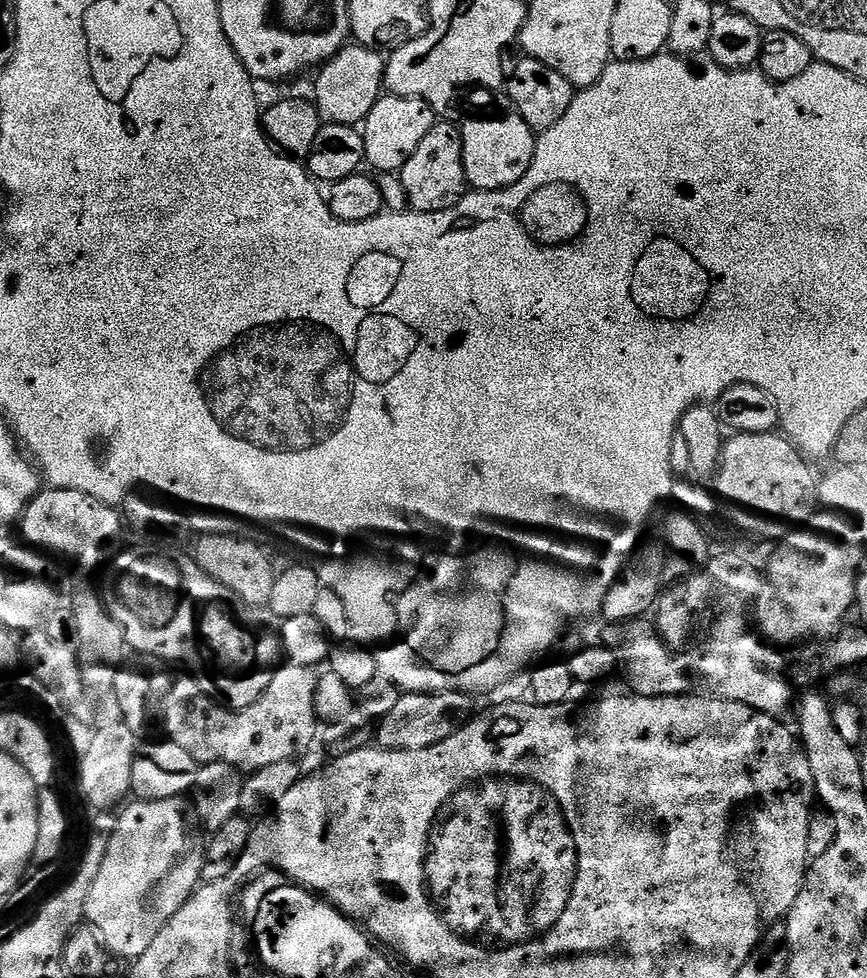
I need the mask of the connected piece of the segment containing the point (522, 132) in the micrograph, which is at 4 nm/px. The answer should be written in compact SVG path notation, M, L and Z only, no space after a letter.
M511 103L496 104L493 108L484 108L480 116L468 116L464 124L459 125L462 134L462 158L466 166L466 178L473 189L482 192L493 192L514 186L530 170L530 162L534 158L536 149L537 133L525 122L522 114L518 114Z

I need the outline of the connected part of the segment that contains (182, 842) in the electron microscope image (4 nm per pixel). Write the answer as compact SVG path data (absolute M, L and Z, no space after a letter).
M180 798L136 800L129 803L123 809L125 812L121 814L112 836L107 837L108 849L102 862L102 870L98 870L94 886L90 886L90 898L84 907L84 915L87 923L100 931L106 947L119 956L121 961L135 962L142 954L146 954L150 950L150 942L154 942L165 926L180 915L182 906L201 883L199 880L204 872L206 840L196 833L197 825L190 815L189 805L187 808L184 803Z

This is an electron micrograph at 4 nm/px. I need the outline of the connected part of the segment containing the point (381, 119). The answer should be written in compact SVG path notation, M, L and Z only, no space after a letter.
M381 95L362 125L364 134L364 159L369 169L380 174L399 173L401 166L418 150L418 142L430 134L438 117L426 100L416 96Z

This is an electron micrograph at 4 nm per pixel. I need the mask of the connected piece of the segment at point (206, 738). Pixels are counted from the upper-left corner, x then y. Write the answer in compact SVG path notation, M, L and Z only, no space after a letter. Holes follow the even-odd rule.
M291 662L285 663L283 666L277 667L273 673L272 682L268 689L262 694L262 698L258 698L258 702L254 702L254 706L249 708L242 708L239 710L229 710L225 705L218 704L216 701L211 700L210 697L202 691L198 686L198 682L191 678L185 678L180 680L180 676L168 666L156 666L160 668L128 668L129 666L121 667L120 673L116 676L116 681L112 687L111 695L116 696L116 704L120 707L123 723L130 726L130 730L137 734L143 734L143 732L160 732L164 728L163 735L174 741L178 746L182 746L182 750L186 750L186 754L190 754L201 766L206 764L213 764L214 762L222 762L223 764L229 764L234 766L241 773L251 774L262 770L266 766L274 766L276 762L286 762L287 760L296 760L300 758L300 755L311 746L316 740L316 727L318 727L318 721L316 718L316 711L314 710L314 698L316 691L318 690L318 682L320 681L316 668L307 668L306 666L298 666ZM164 684L176 684L168 693L164 696Z

